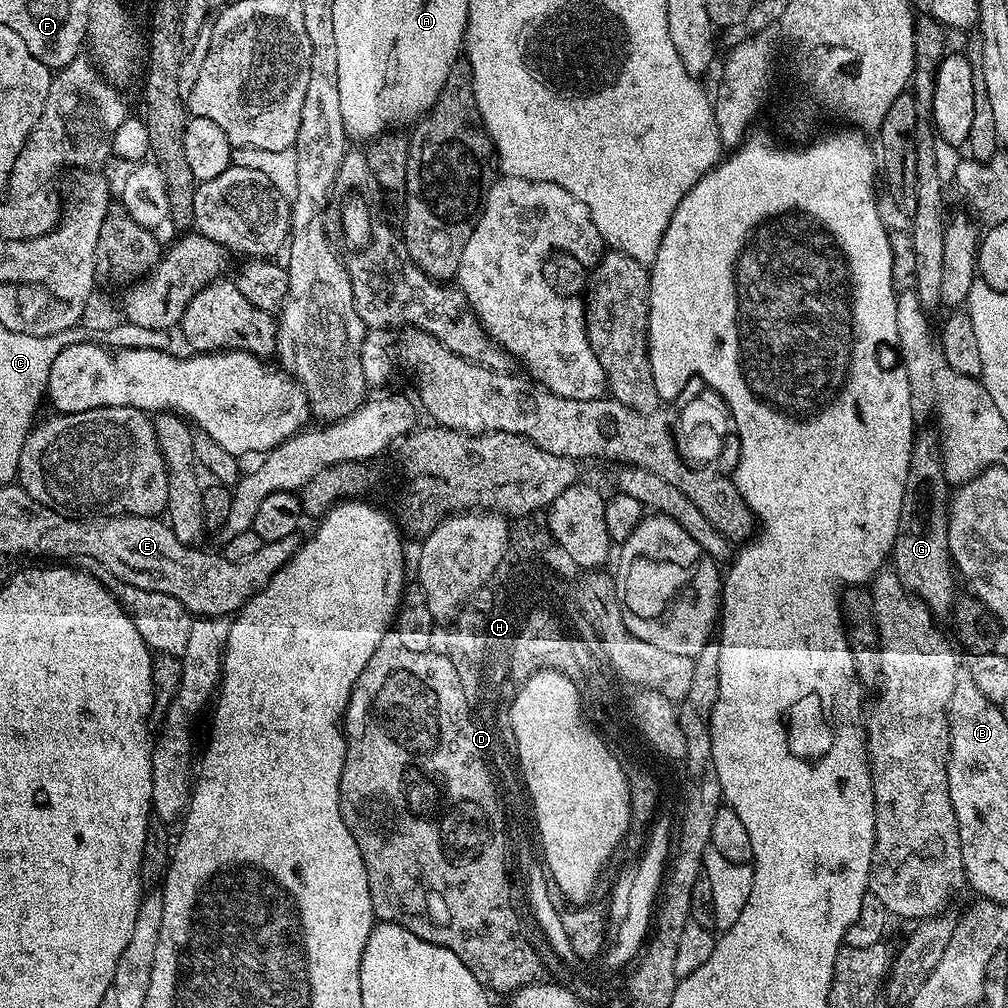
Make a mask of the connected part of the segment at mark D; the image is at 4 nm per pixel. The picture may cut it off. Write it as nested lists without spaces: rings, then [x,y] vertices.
[[[385,642],[381,644],[379,650],[372,655],[370,662],[366,662],[366,666],[362,670],[358,682],[352,687],[352,696],[348,700],[348,708],[344,712],[342,721],[344,741],[346,742],[346,762],[344,763],[342,778],[340,779],[340,809],[342,810],[342,818],[350,830],[350,834],[354,834],[354,842],[358,842],[358,850],[362,854],[362,862],[366,866],[366,882],[370,886],[370,902],[372,903],[373,917],[375,917],[377,921],[386,924],[402,926],[406,930],[410,930],[410,934],[414,934],[426,942],[434,942],[438,946],[442,946],[446,950],[458,954],[458,958],[462,958],[462,962],[468,967],[470,974],[474,974],[474,978],[478,978],[478,982],[484,985],[485,989],[488,990],[491,990],[493,986],[502,986],[502,976],[490,976],[490,960],[484,960],[484,958],[512,958],[512,954],[514,954],[514,956],[518,954],[518,946],[522,946],[522,944],[518,944],[518,942],[514,944],[514,942],[510,940],[510,936],[506,938],[504,844],[500,844],[500,816],[529,816],[533,811],[530,807],[530,801],[524,786],[522,762],[518,758],[518,742],[514,738],[514,717],[515,711],[512,704],[508,704],[505,708],[496,708],[496,712],[492,712],[492,716],[484,716],[484,712],[480,712],[480,708],[464,708],[462,684],[459,679],[456,679],[456,673],[453,672],[451,664],[448,664],[446,660],[437,659],[437,656],[417,655],[414,650],[406,650],[406,646],[402,646],[399,642]]]

